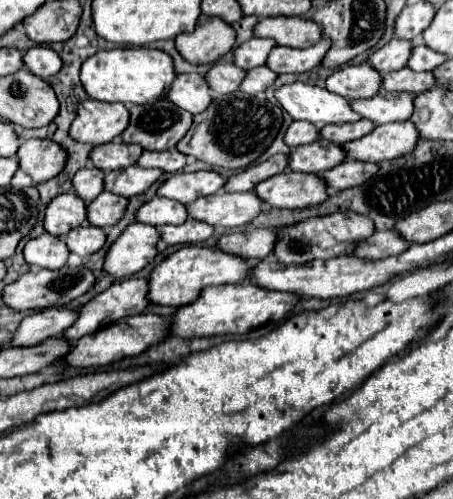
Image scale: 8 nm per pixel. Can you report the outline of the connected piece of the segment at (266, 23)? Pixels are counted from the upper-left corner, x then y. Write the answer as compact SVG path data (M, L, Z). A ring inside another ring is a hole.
M272 16L272 18L262 18L256 24L254 36L274 38L276 44L280 46L308 48L320 42L322 28L314 20L302 16Z

